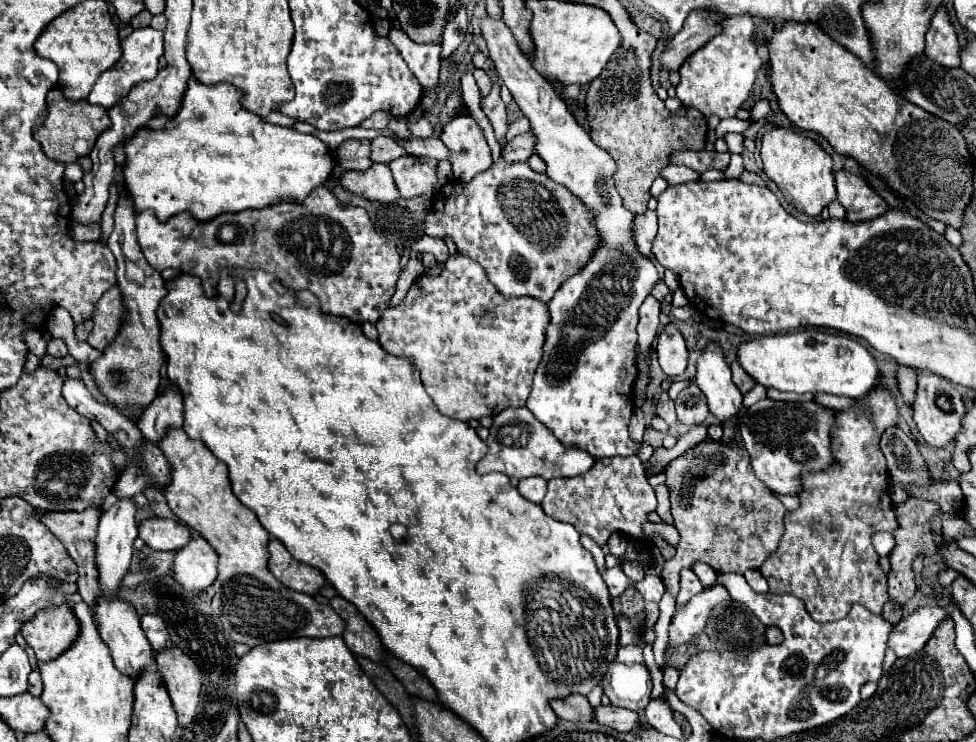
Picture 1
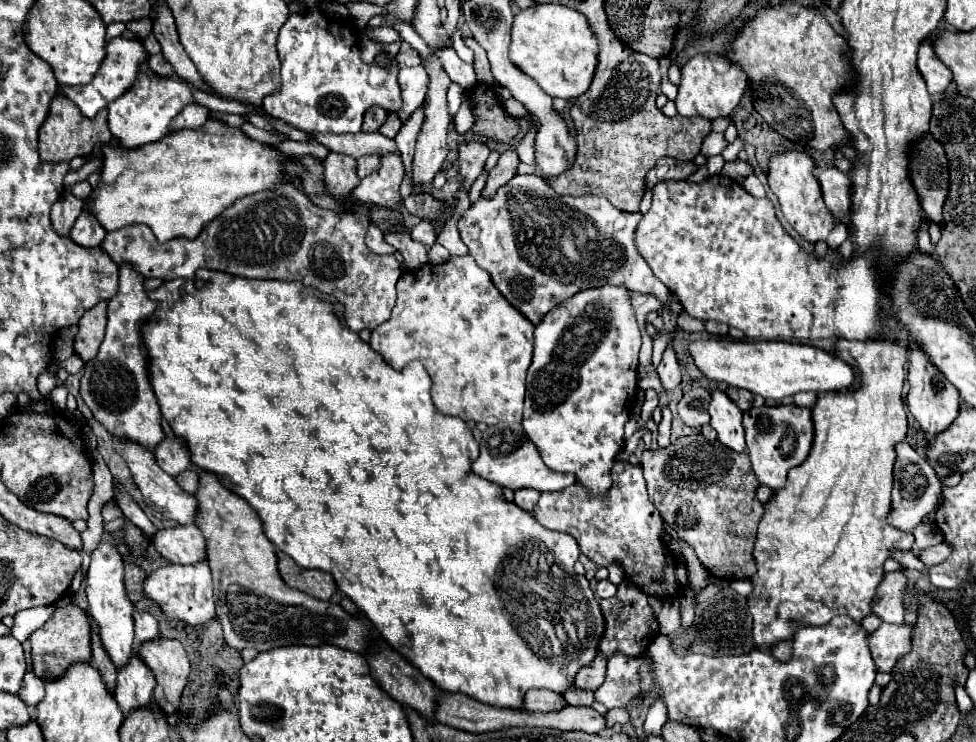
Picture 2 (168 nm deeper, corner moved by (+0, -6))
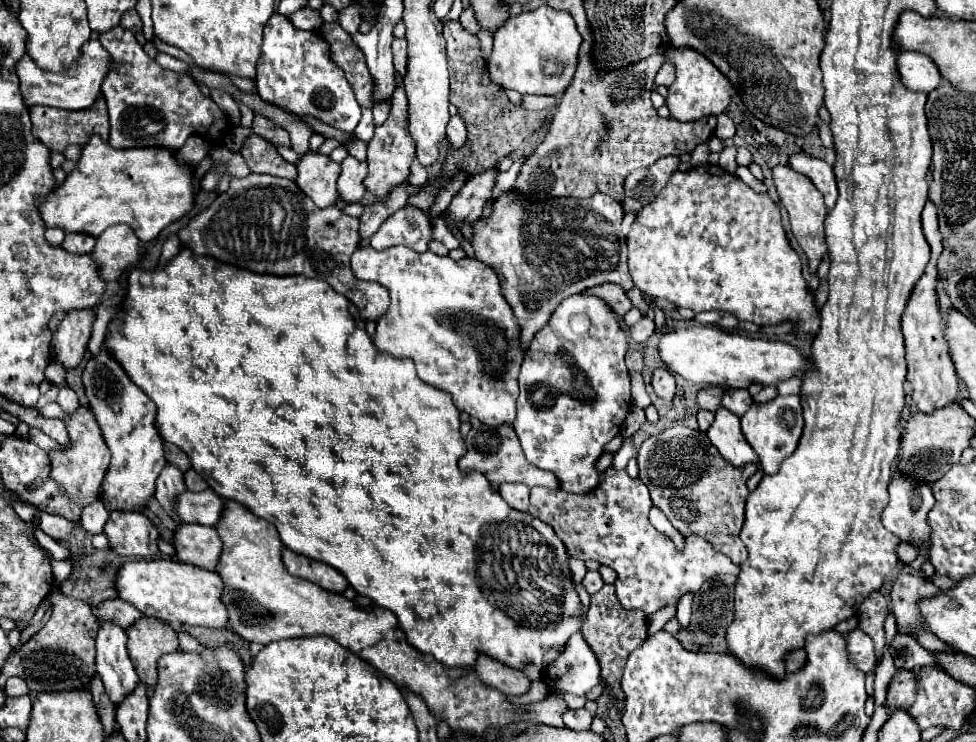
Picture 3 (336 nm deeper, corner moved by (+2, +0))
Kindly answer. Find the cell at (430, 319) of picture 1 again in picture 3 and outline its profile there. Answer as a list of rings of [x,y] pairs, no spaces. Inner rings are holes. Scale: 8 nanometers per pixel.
[[[370,246],[358,248],[352,254],[350,266],[356,278],[380,282],[390,290],[390,308],[376,324],[374,334],[374,346],[380,348],[380,352],[412,358],[418,376],[424,382],[450,392],[452,402],[460,412],[468,412],[488,426],[514,422],[518,370],[524,358],[524,348],[520,344],[520,326],[516,326],[516,316],[508,302],[504,302],[498,278],[490,266],[480,264],[476,258],[456,262],[450,256],[438,256],[430,250],[416,254],[406,246],[394,246],[380,252]]]

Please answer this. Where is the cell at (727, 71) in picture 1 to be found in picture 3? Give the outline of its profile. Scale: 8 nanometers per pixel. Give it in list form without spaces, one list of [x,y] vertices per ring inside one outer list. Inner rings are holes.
[[[692,48],[674,50],[670,54],[670,58],[672,58],[674,66],[676,66],[676,80],[674,80],[672,86],[668,86],[666,106],[670,108],[670,114],[676,120],[694,122],[694,120],[698,120],[702,116],[722,114],[728,108],[734,88],[728,82],[728,78],[724,78],[724,74],[720,74],[720,70],[716,70],[708,62],[708,58],[704,58],[700,52],[692,50]]]

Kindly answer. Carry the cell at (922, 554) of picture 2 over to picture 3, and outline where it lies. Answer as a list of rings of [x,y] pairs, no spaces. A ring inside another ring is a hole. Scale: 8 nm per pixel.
[[[902,542],[896,552],[900,556],[900,562],[912,562],[918,558],[918,550],[914,546],[908,546],[908,542]]]

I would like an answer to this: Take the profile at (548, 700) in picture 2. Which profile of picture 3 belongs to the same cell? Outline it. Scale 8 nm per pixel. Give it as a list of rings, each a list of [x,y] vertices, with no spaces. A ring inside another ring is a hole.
[[[480,654],[478,662],[476,662],[476,672],[486,686],[492,686],[492,688],[500,690],[502,694],[522,696],[530,688],[530,678],[524,672],[512,670],[484,654]]]

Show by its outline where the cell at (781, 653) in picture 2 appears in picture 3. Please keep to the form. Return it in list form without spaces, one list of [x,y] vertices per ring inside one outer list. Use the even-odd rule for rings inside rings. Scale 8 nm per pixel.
[[[800,648],[800,650],[790,650],[790,652],[784,656],[784,660],[786,660],[786,672],[800,670],[800,668],[804,666],[806,652],[804,652],[804,648]]]

